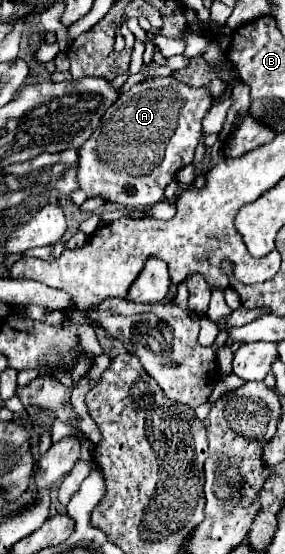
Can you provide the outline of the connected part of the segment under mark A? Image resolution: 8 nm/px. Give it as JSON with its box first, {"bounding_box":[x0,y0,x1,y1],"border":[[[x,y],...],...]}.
{"bounding_box":[78,76,214,208],"border":[[[160,76],[144,80],[134,88],[126,90],[116,104],[112,104],[102,116],[102,128],[98,128],[78,150],[78,180],[80,188],[92,198],[102,196],[108,202],[124,204],[126,208],[152,208],[162,200],[164,188],[170,184],[174,174],[188,166],[194,158],[194,148],[202,134],[202,118],[212,108],[214,98],[204,88],[192,88],[174,76]]]}

